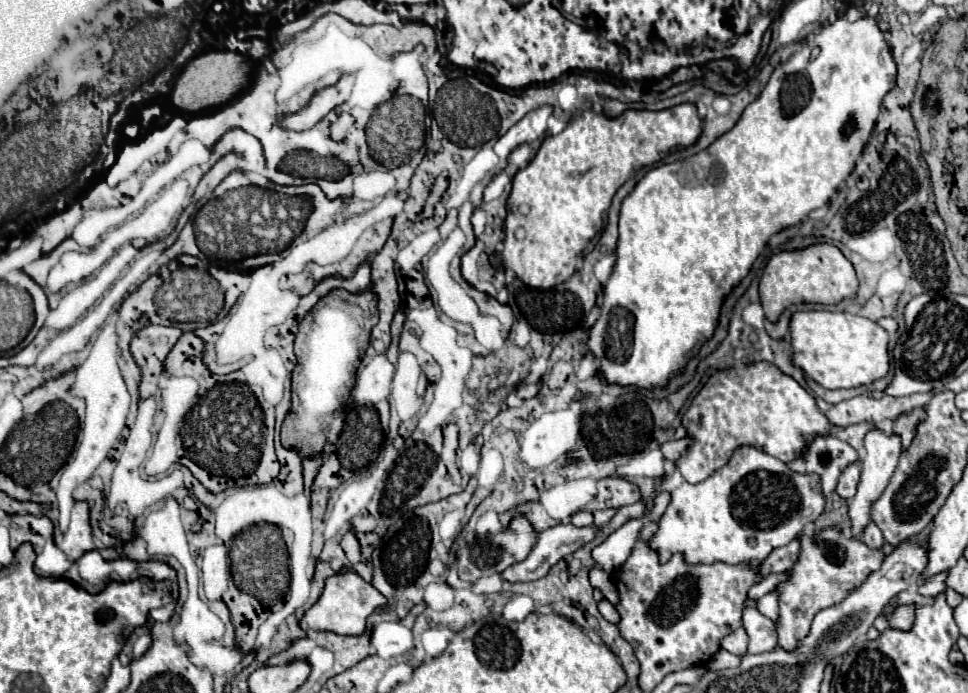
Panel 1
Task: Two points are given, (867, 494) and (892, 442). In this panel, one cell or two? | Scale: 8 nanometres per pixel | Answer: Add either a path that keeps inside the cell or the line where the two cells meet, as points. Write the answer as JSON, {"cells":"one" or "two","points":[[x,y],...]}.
{"cells":"one","points":[[880,462]]}

